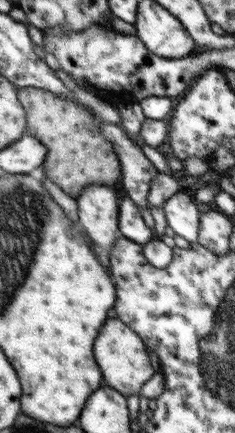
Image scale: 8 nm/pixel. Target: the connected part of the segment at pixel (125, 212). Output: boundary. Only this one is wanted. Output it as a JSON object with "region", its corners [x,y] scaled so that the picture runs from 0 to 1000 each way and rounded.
{"region":[[[553,457],[506,462],[502,524],[519,545],[587,566],[621,566],[660,550],[651,529],[621,522],[583,473]]]}

